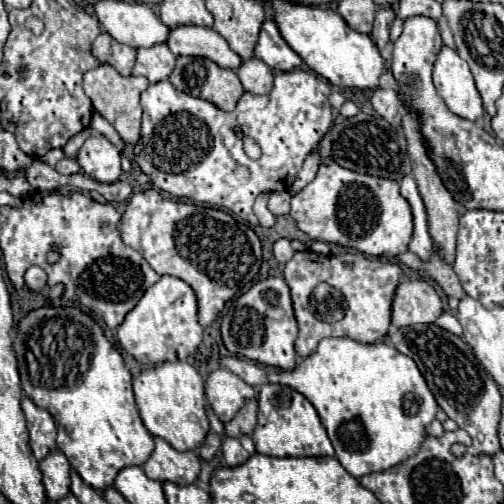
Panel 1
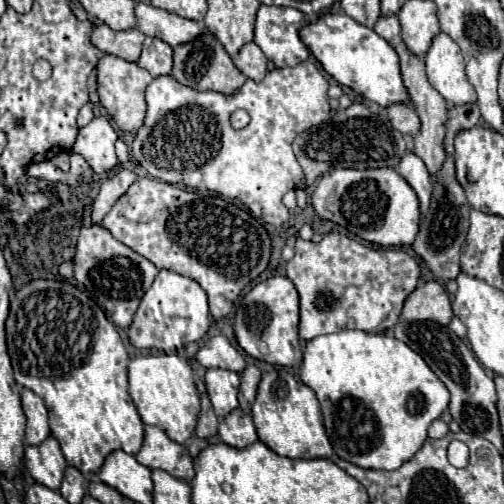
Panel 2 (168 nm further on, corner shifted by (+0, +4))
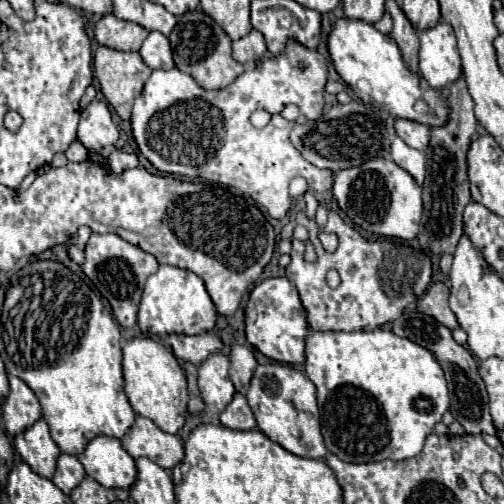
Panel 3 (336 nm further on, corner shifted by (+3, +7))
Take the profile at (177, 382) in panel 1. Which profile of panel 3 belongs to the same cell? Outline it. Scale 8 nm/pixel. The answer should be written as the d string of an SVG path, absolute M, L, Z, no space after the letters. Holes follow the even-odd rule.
M133 338L123 346L123 376L125 392L129 392L131 408L151 418L163 432L177 434L185 424L187 414L187 380L171 350L151 338Z

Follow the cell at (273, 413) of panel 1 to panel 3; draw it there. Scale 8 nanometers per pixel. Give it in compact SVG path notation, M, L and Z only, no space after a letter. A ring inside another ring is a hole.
M277 362L259 364L255 368L245 398L255 414L257 428L263 434L267 434L273 442L281 444L291 454L303 458L323 458L327 454L319 424L317 390L315 384L305 374L287 364L277 364Z

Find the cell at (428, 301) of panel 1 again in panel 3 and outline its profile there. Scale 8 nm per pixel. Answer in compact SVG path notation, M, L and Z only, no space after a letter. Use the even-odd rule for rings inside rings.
M437 282L427 288L423 298L417 302L417 310L433 316L435 320L439 320L443 326L447 326L451 330L455 330L459 326L453 310L449 308L449 288L443 282Z

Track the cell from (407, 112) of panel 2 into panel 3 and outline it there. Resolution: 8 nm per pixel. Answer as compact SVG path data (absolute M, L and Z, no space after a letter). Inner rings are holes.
M395 120L395 130L403 138L403 142L415 150L425 150L429 144L429 128L411 120Z

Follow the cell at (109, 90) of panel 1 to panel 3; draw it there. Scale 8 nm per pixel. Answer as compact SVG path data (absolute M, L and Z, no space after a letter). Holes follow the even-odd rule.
M99 46L95 50L95 64L93 66L95 66L95 76L99 78L103 96L115 108L115 112L119 114L121 120L129 120L133 100L141 92L145 80L151 76L151 68L143 62L139 52L119 52L119 50L113 50L113 48L107 48L107 46Z

